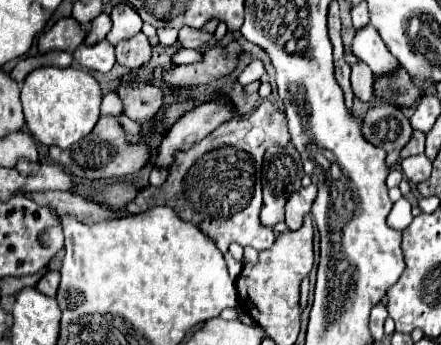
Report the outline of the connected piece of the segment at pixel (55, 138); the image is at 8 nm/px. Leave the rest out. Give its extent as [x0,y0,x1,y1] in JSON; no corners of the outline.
[22,67,102,149]

